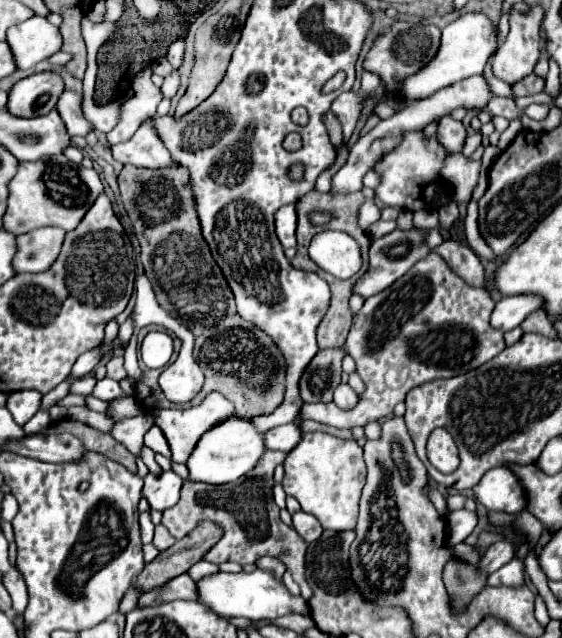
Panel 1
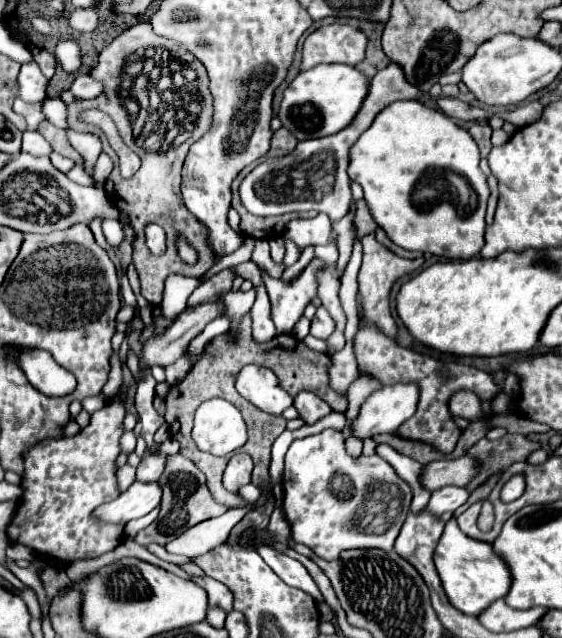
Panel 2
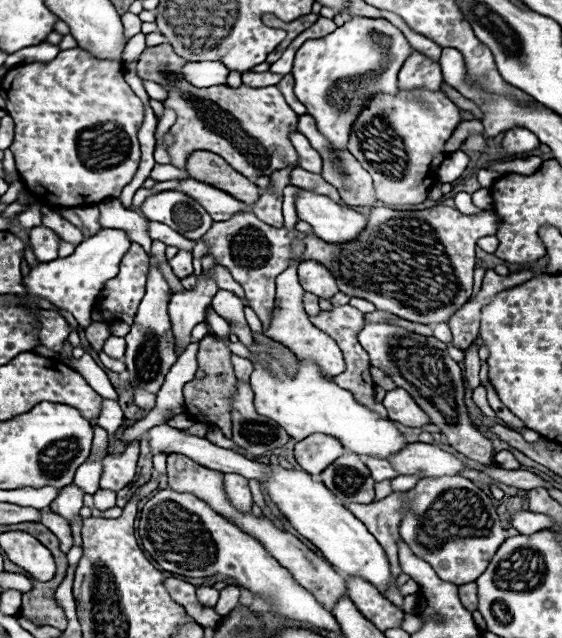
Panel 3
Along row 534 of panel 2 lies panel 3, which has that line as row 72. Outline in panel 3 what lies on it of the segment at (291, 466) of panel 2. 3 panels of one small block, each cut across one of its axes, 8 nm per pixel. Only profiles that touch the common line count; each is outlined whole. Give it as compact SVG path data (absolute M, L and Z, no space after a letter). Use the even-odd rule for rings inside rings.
M362 16L348 18L342 28L334 30L332 34L328 34L322 40L304 42L302 48L296 52L294 68L292 68L294 94L308 108L308 114L314 116L318 130L336 146L346 148L350 126L356 120L356 114L360 112L362 104L376 92L388 92L388 94L398 92L396 76L398 76L400 66L404 64L404 58L408 58L408 52L412 52L408 40L388 20L384 20L384 18L362 18Z

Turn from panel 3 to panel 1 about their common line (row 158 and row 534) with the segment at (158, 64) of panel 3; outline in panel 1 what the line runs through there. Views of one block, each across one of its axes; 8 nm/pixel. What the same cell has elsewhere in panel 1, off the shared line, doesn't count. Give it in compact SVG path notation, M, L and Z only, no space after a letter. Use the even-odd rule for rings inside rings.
M268 450L260 460L256 470L244 474L230 484L206 484L206 482L184 482L182 496L176 506L164 510L162 524L174 538L184 538L200 520L218 522L224 528L222 540L204 556L208 562L238 562L238 564L254 564L262 556L280 558L286 568L292 572L294 580L302 588L302 596L306 600L312 598L312 588L306 580L306 542L296 534L294 528L286 526L280 520L280 508L274 502L274 468L284 462L288 454L280 450Z

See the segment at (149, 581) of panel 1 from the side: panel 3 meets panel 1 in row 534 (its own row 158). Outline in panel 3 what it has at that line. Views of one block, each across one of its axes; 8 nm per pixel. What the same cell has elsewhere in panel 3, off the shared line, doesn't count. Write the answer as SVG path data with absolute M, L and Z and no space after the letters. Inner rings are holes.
M204 150L192 152L186 160L184 170L192 180L224 190L250 206L260 198L260 190L248 178L236 174L236 170L232 170L220 156L212 152L204 152Z

